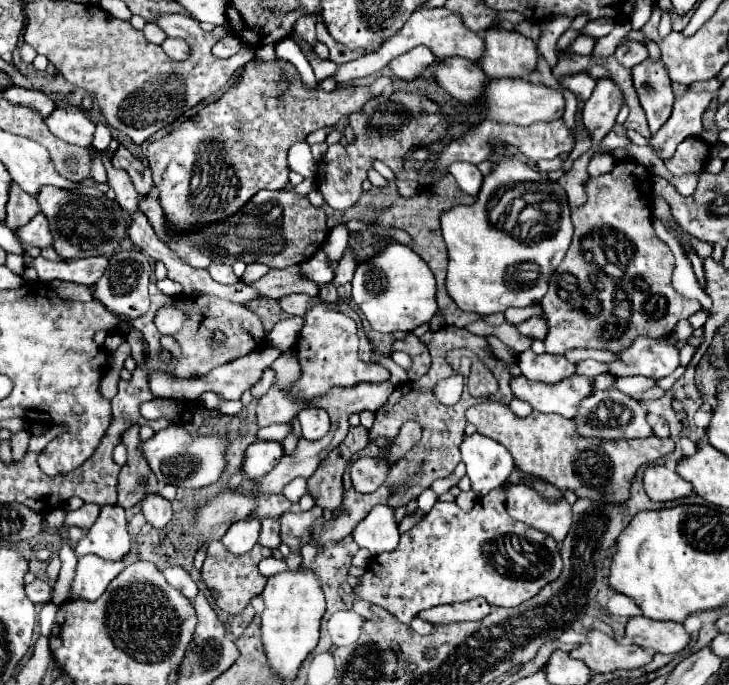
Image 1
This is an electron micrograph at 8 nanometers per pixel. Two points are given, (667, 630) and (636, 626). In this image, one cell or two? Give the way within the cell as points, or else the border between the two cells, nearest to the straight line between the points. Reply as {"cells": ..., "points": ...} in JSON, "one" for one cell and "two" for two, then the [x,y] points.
{"cells":"one","points":[[652,630]]}

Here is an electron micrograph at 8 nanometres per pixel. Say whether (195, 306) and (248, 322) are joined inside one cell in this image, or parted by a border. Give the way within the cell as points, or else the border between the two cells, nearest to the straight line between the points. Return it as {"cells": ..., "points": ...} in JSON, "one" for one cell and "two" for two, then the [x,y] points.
{"cells":"one","points":[[212,313],[224,307]]}

